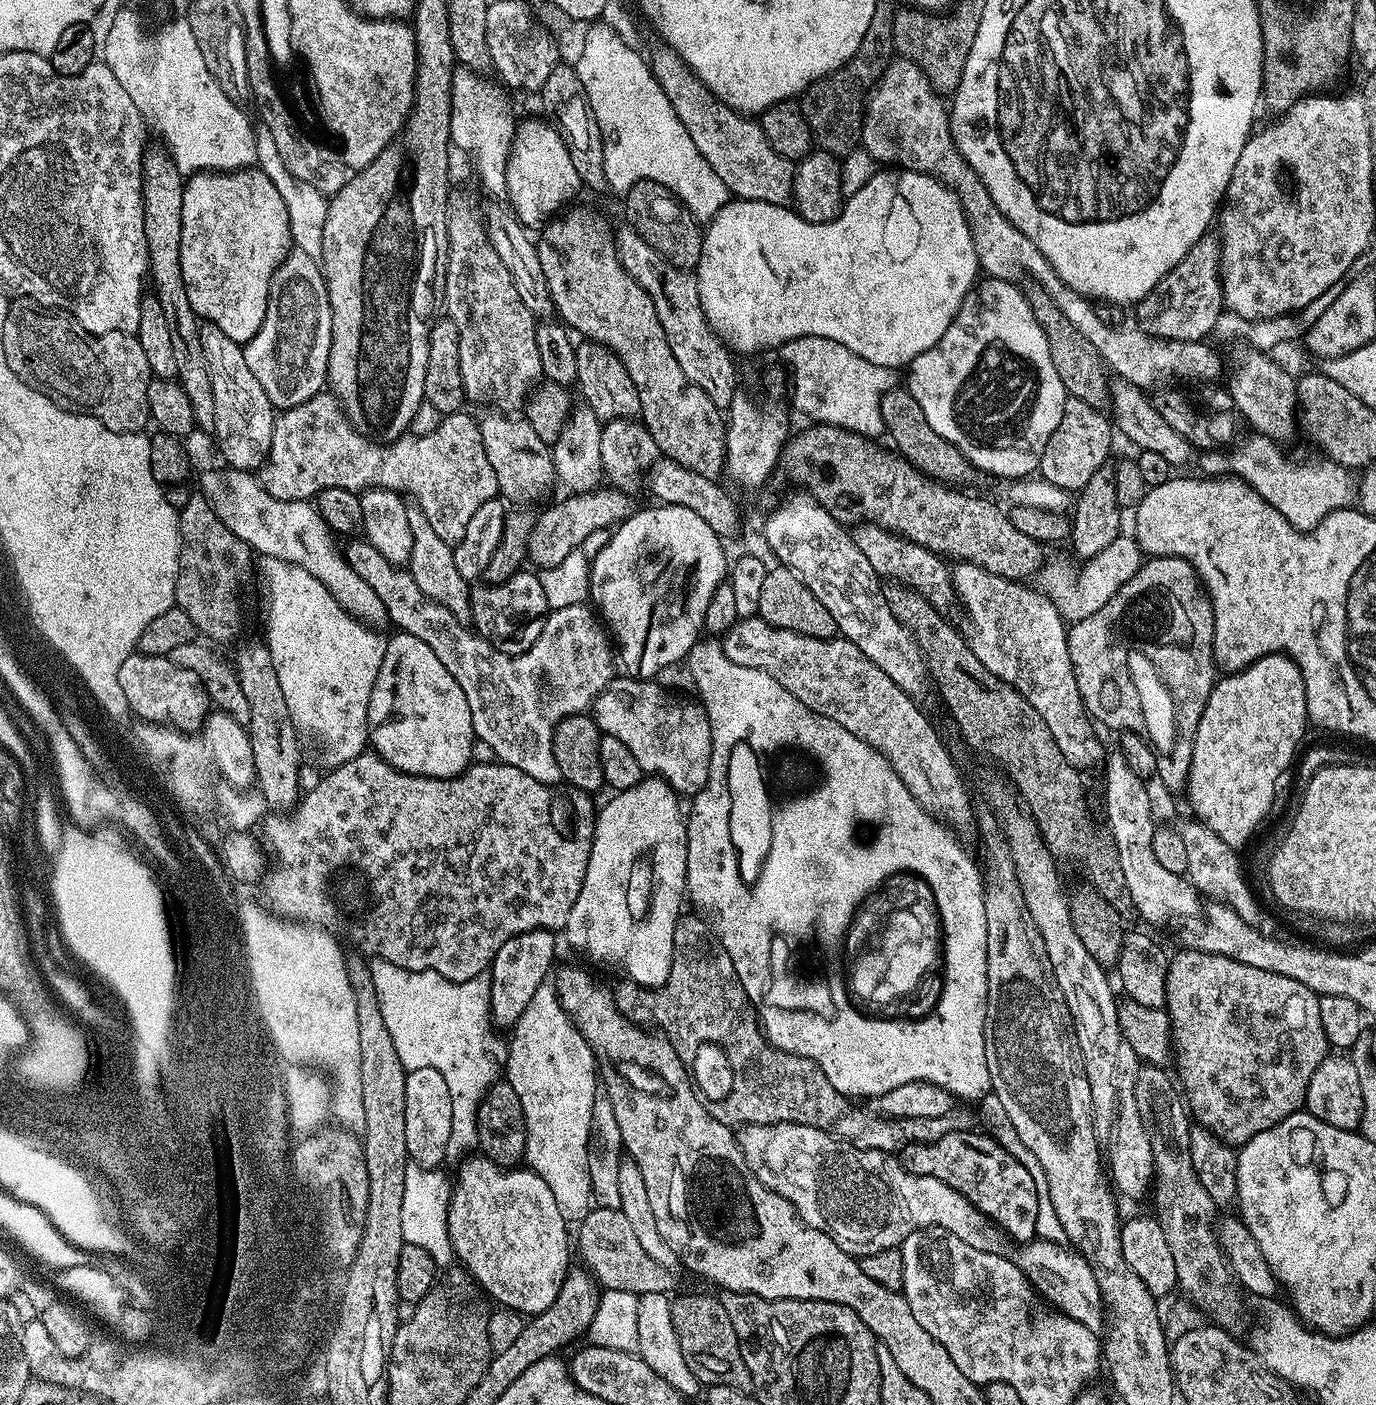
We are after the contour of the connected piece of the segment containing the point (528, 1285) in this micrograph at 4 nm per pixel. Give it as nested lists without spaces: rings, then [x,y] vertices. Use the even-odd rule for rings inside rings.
[[[480,1154],[473,1155],[468,1159],[463,1161],[465,1164],[461,1166],[460,1173],[457,1174],[456,1178],[454,1176],[448,1208],[449,1240],[452,1243],[455,1259],[457,1261],[461,1260],[465,1264],[461,1265],[470,1273],[471,1279],[475,1283],[477,1280],[497,1300],[495,1302],[497,1305],[510,1308],[513,1312],[519,1312],[528,1318],[537,1316],[547,1310],[554,1300],[558,1298],[563,1280],[567,1278],[570,1271],[570,1264],[568,1264],[568,1244],[570,1248],[570,1232],[568,1236],[569,1221],[565,1220],[562,1210],[558,1210],[558,1201],[554,1199],[554,1193],[550,1190],[550,1186],[546,1186],[546,1182],[542,1182],[542,1178],[537,1172],[531,1170],[523,1170],[524,1172],[520,1172],[521,1170],[502,1170],[499,1164]]]

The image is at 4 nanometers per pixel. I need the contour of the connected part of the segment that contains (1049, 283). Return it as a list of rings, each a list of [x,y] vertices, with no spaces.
[[[903,58],[893,59],[885,72],[880,75],[879,80],[876,81],[866,100],[859,138],[863,151],[870,153],[872,159],[881,165],[899,166],[905,172],[921,172],[932,176],[939,184],[956,193],[972,231],[981,269],[994,280],[1020,282],[1023,276],[1037,280],[1040,283],[1037,284],[1039,291],[1046,293],[1058,306],[1058,310],[1062,310],[1062,314],[1066,314],[1066,318],[1074,326],[1074,330],[1078,330],[1078,334],[1082,334],[1082,338],[1086,338],[1086,342],[1090,342],[1090,346],[1094,346],[1094,350],[1101,360],[1113,373],[1116,371],[1115,375],[1119,379],[1129,380],[1134,386],[1145,390],[1151,390],[1151,388],[1168,390],[1173,386],[1183,385],[1185,383],[1183,380],[1196,380],[1192,382],[1219,381],[1216,379],[1220,376],[1220,356],[1212,350],[1208,342],[1204,340],[1159,340],[1156,336],[1148,336],[1135,326],[1115,328],[1098,319],[1093,301],[1089,300],[1087,296],[1079,296],[1074,290],[1070,290],[1064,285],[1062,280],[1058,278],[1056,271],[1050,266],[1050,262],[1046,262],[1046,258],[1038,250],[1038,246],[1034,246],[1034,242],[1030,242],[1030,238],[1026,238],[1026,234],[1022,234],[1022,230],[1018,230],[1018,226],[1011,224],[1006,218],[1006,214],[1002,214],[1002,210],[998,210],[998,206],[994,206],[994,198],[990,198],[990,190],[986,190],[986,186],[982,186],[982,178],[978,178],[978,174],[972,169],[970,162],[966,162],[966,158],[962,158],[962,154],[952,137],[949,109],[946,107],[945,101],[943,104],[940,100],[943,100],[941,93],[935,92],[930,86],[926,74],[922,74],[918,65]]]

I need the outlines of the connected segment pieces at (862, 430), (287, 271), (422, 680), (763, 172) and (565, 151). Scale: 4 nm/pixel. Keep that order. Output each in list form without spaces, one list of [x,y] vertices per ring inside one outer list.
[[[817,336],[786,342],[778,349],[778,356],[792,371],[790,396],[792,392],[792,404],[802,415],[817,420],[817,425],[832,424],[865,438],[885,435],[880,403],[882,394],[897,387],[897,373],[893,369],[874,366],[874,362],[866,362],[866,358],[858,358],[858,354],[846,350],[842,342]]]
[[[289,251],[272,276],[266,318],[258,334],[243,345],[246,366],[266,390],[273,409],[302,406],[302,402],[325,391],[331,345],[332,311],[322,268],[317,257]]]
[[[399,630],[387,637],[374,690],[368,707],[368,743],[371,751],[398,771],[411,776],[450,778],[473,763],[474,726],[470,722],[470,704],[462,686],[442,666],[434,650]]]
[[[659,46],[650,55],[650,67],[658,86],[670,98],[674,114],[686,126],[686,134],[694,138],[698,154],[710,162],[710,170],[726,182],[729,193],[741,200],[757,200],[787,205],[792,198],[793,161],[782,158],[771,146],[759,123],[747,115],[735,112],[717,100],[716,95],[692,73],[692,68],[678,53],[667,46]]]
[[[528,120],[521,128],[519,125],[515,129],[512,153],[508,159],[506,198],[512,202],[510,208],[516,219],[529,230],[543,229],[561,211],[559,208],[570,203],[576,191],[582,188],[578,170],[574,170],[574,162],[570,158],[568,141],[559,127],[544,120]]]

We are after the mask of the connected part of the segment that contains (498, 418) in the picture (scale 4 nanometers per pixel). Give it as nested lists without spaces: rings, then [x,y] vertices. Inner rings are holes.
[[[492,412],[489,416],[479,417],[478,425],[482,436],[482,446],[486,450],[486,458],[490,460],[490,466],[494,470],[494,478],[498,478],[498,492],[505,501],[511,502],[516,506],[532,506],[535,500],[540,500],[548,491],[551,490],[552,484],[557,483],[556,471],[549,445],[534,434],[534,426],[523,418],[511,420],[508,416],[503,416],[500,412]]]

